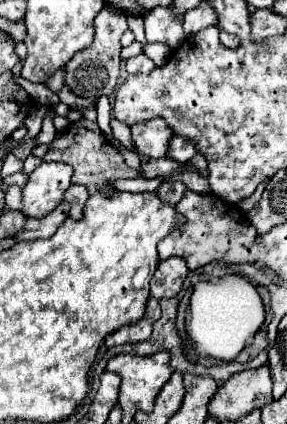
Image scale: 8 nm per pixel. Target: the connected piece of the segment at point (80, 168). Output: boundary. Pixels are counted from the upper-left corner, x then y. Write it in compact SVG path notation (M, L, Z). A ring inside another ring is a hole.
M79 119L79 121L71 123L63 133L59 133L55 137L55 141L49 145L49 151L45 153L43 161L69 163L74 169L71 182L85 186L90 194L92 194L92 191L113 193L113 189L109 187L111 179L137 177L137 171L127 167L127 163L123 161L123 155L113 147L111 141L107 141L107 137L101 133L97 123L87 121L87 119Z

